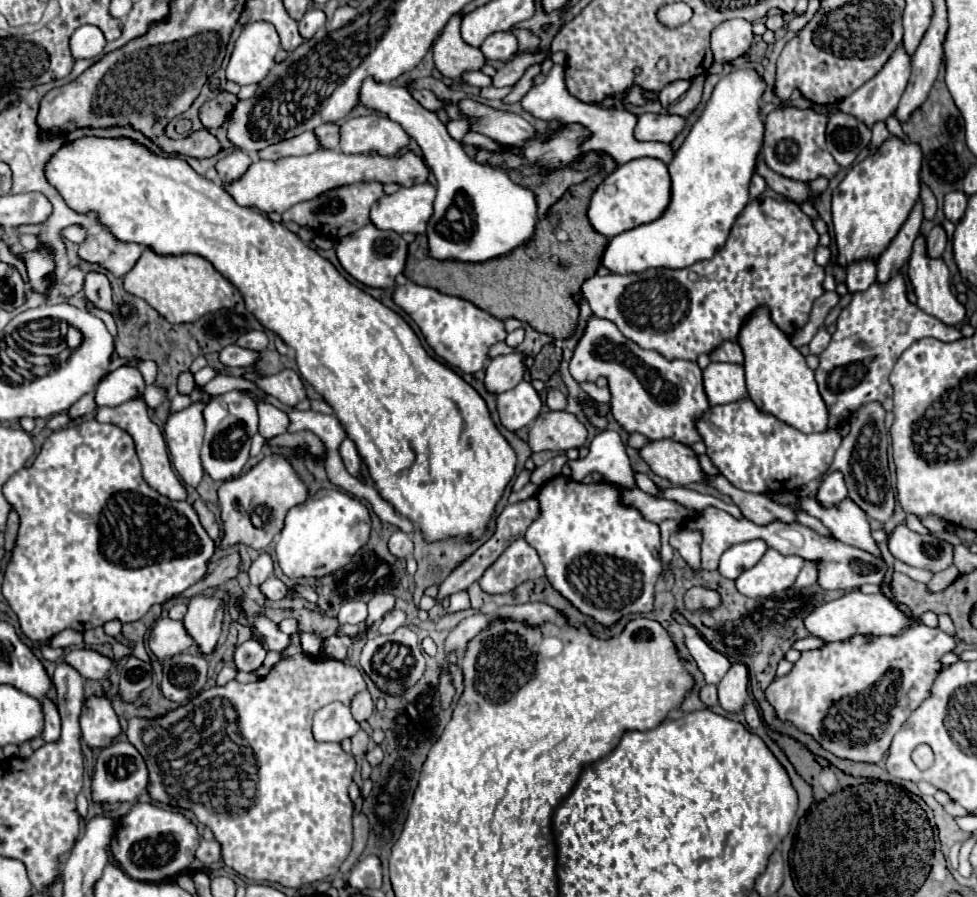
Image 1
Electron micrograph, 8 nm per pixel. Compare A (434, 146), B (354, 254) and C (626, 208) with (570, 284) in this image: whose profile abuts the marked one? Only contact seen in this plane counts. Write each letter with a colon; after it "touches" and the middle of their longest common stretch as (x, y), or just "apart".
A: touches (477, 261)
B: touches (406, 258)
C: touches (588, 218)

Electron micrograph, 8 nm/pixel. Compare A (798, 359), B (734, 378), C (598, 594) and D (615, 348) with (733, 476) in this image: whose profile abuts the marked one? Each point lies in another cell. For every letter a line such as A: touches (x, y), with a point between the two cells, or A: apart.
A: touches (782, 419)
B: touches (730, 402)
C: apart
D: touches (694, 422)

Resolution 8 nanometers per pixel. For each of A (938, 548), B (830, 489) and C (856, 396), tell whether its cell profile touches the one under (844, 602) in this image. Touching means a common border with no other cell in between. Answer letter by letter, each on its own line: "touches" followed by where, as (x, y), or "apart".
A: apart
B: apart
C: apart

